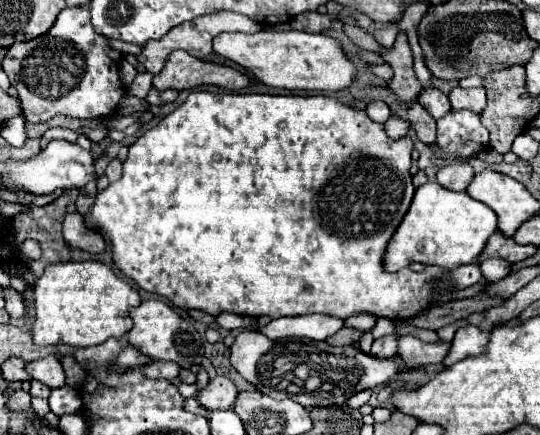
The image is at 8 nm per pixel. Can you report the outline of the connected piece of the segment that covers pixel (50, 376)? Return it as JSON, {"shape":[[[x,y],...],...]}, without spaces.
{"shape":[[[47,355],[43,359],[29,361],[25,365],[25,371],[33,379],[45,383],[51,389],[57,389],[57,387],[65,385],[65,373],[63,373],[63,367],[61,367],[61,363],[59,363],[59,359],[55,355]]]}

